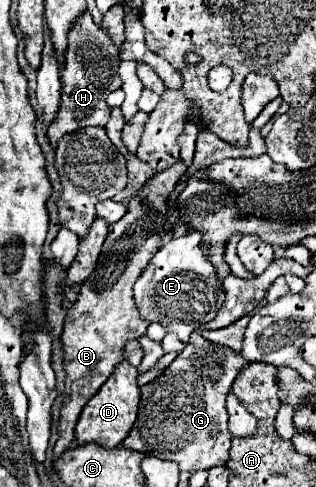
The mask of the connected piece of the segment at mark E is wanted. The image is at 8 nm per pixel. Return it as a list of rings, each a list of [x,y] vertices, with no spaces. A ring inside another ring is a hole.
[[[189,232],[163,244],[133,288],[139,314],[147,322],[159,322],[167,332],[175,332],[181,342],[187,342],[191,332],[195,332],[203,322],[209,322],[215,316],[215,310],[223,304],[223,286],[215,274],[215,268],[201,252],[199,242],[201,234]]]

